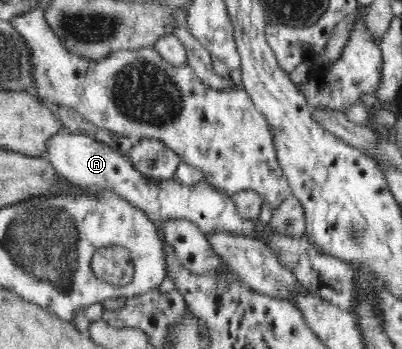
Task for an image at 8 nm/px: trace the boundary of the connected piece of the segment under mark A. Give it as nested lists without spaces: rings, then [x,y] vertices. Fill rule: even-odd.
[[[60,132],[48,139],[48,150],[45,158],[57,168],[57,173],[76,185],[109,190],[117,197],[125,199],[129,204],[143,210],[157,226],[159,236],[163,238],[162,227],[165,221],[185,218],[197,229],[209,237],[217,232],[241,234],[241,237],[261,240],[267,243],[269,233],[273,229],[260,219],[245,219],[237,211],[235,202],[230,195],[215,189],[207,181],[191,186],[183,185],[175,179],[149,179],[127,157],[126,153],[117,152],[111,146],[90,138],[85,134]]]

